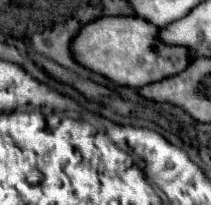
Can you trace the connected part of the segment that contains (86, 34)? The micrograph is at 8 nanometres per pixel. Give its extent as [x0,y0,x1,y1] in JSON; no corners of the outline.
[72,17,188,89]

